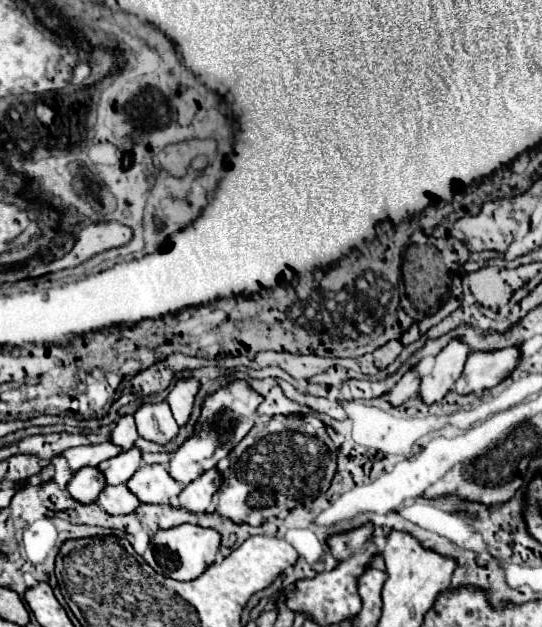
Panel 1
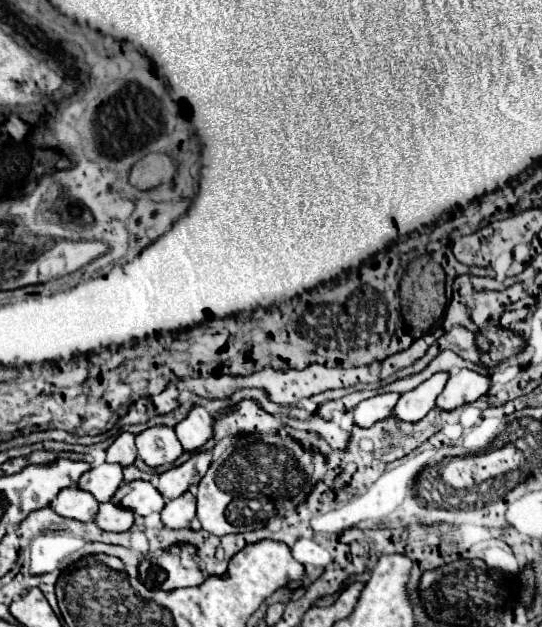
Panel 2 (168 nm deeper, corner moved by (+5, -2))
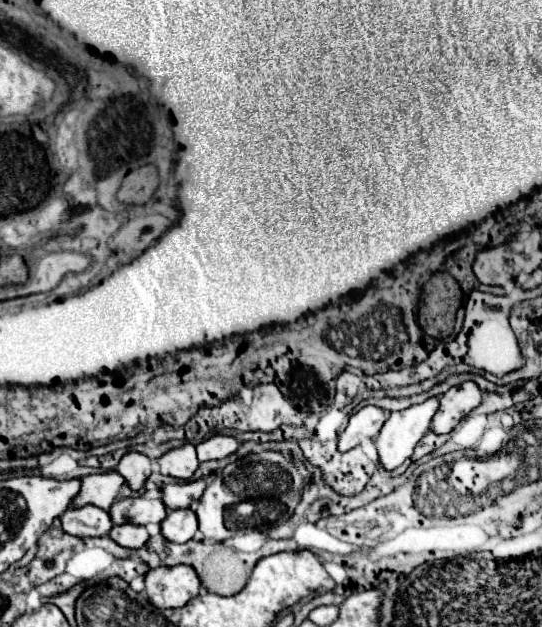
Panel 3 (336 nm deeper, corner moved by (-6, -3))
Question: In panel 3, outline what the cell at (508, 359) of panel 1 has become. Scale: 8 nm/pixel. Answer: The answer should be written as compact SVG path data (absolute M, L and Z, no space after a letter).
M467 381L459 387L451 387L441 399L439 399L439 411L433 415L431 419L431 431L437 435L443 433L451 433L455 429L455 425L481 403L481 395L483 391Z

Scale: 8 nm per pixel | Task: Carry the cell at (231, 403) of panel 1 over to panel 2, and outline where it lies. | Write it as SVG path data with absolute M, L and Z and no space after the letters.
M212 450L196 452L196 454L192 454L190 460L186 460L178 468L170 468L170 470L162 472L156 488L160 490L160 494L166 500L178 498L192 486L198 486L200 478L206 474L210 464L212 464Z

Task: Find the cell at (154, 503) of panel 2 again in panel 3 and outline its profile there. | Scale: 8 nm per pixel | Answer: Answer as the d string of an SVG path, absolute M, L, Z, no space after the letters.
M127 497L117 499L109 509L111 521L115 525L123 523L135 523L135 525L147 525L147 523L161 523L167 515L163 501L159 499L143 499L143 497Z

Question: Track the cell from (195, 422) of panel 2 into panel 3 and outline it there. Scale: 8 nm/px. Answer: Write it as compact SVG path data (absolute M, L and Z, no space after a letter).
M215 435L197 445L197 455L199 455L199 461L219 461L233 455L239 449L239 445L241 443L235 437Z

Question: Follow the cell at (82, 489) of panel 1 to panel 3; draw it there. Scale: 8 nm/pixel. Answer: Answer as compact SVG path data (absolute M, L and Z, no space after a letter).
M85 505L79 509L67 509L61 517L63 531L73 537L103 537L111 531L113 521L107 511Z

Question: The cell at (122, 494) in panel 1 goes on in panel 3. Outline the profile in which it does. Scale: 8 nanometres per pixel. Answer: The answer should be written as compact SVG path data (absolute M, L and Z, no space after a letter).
M125 523L125 525L115 525L109 533L109 537L125 547L125 549L141 549L147 545L149 541L149 533L145 527L139 527L139 525L133 525L133 523Z

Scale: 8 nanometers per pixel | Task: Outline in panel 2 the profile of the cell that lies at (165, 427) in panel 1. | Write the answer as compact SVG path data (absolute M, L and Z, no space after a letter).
M152 426L136 434L136 448L138 456L148 466L162 466L172 464L184 450L170 426Z

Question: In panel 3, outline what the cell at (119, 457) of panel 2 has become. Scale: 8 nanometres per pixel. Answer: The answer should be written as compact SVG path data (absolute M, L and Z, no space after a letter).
M127 453L117 469L115 469L123 479L125 483L133 489L133 491L139 491L145 487L149 475L151 475L151 461L149 457L141 455L141 453Z

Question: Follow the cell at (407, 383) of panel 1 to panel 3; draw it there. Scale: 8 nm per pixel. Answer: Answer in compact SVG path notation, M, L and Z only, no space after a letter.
M367 405L363 409L359 409L357 413L353 413L347 429L339 435L339 441L337 441L339 453L345 453L345 451L357 447L363 441L363 437L373 439L379 433L379 429L383 427L387 415L389 415L387 411L373 407L373 405Z

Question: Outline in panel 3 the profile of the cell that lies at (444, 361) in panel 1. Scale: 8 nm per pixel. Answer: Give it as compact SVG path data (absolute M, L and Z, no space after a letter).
M427 399L421 405L395 411L385 419L379 435L375 437L377 461L385 471L397 469L413 455L415 445L429 431L429 423L437 407L439 399Z

